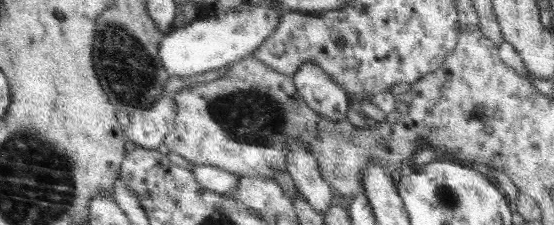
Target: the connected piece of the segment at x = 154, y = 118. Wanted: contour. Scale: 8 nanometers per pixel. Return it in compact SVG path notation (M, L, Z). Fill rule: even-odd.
M167 94L148 110L131 114L130 123L124 130L133 146L157 150L163 144L168 133L174 128L177 114L173 96L174 94Z

